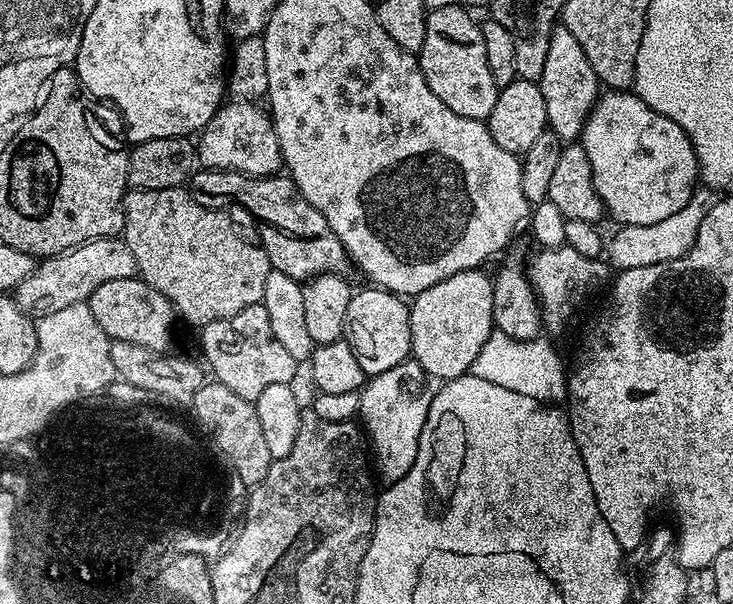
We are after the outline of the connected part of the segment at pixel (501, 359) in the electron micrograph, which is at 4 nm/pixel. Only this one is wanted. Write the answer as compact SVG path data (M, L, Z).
M494 330L490 338L486 338L486 346L482 346L478 358L474 358L471 375L485 382L494 382L506 390L515 390L517 394L526 394L526 398L534 398L542 404L559 405L568 398L566 364L564 368L555 346L544 339L515 340Z

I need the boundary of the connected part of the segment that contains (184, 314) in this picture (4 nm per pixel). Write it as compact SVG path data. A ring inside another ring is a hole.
M187 187L166 190L132 188L124 193L124 230L122 239L134 254L139 279L145 280L158 294L175 306L179 319L188 324L203 326L230 318L246 306L254 306L264 299L266 274L274 269L266 250L259 243L247 240L236 229L227 211L198 206Z

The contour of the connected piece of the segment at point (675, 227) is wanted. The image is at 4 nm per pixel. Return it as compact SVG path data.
M700 186L693 192L690 202L682 206L682 210L662 218L662 222L650 222L650 226L619 225L612 240L610 236L606 244L607 263L616 270L634 270L638 266L658 266L662 262L682 258L690 246L694 246L694 238L698 238L698 226L702 226L706 214L714 210L717 199L717 193L713 189Z

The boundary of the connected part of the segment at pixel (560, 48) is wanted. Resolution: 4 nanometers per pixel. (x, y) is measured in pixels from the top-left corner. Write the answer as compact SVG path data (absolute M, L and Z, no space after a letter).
M562 26L552 29L546 46L546 66L542 66L539 81L542 98L546 102L546 118L548 128L560 142L576 142L581 139L584 123L596 105L602 92L602 85L594 74L594 66L586 58L582 46L578 46L578 38L570 34Z

